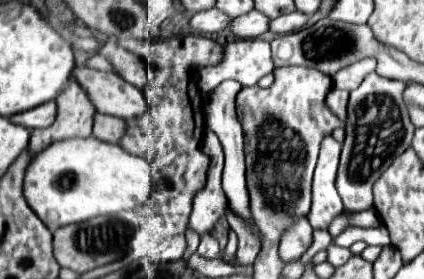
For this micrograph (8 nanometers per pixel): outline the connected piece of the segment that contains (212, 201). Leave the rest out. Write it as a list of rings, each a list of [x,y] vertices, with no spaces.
[[[206,130],[202,150],[206,152],[206,156],[210,156],[210,168],[204,188],[198,190],[192,200],[192,216],[188,224],[198,234],[210,232],[216,220],[220,216],[226,216],[228,212],[228,200],[222,192],[222,144],[214,132]]]

